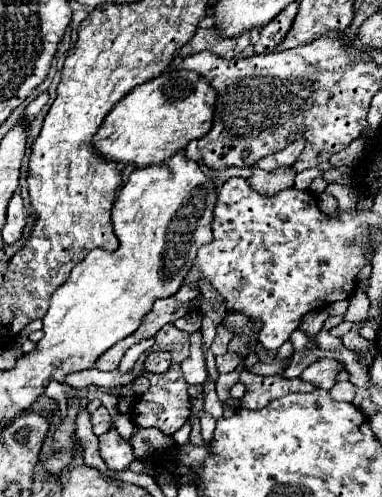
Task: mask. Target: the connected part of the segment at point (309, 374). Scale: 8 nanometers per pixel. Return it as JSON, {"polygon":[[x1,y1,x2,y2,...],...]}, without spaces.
{"polygon":[[320,358,318,362,310,364,304,372,302,372,302,380,314,384,320,390,330,390,336,382,336,374,340,372,340,366,336,360,328,360,328,358]]}

